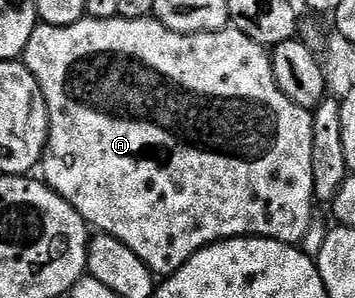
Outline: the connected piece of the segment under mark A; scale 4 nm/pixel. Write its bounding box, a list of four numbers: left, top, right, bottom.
[22,16,317,276]

